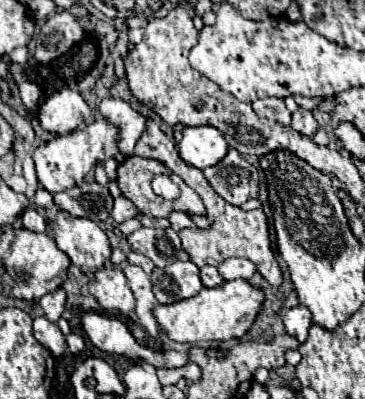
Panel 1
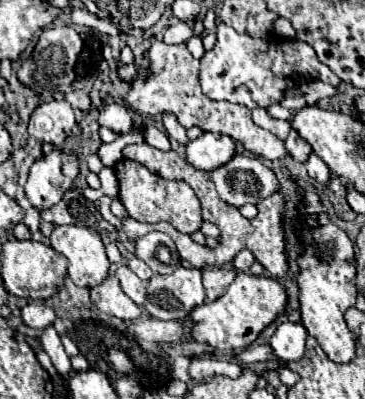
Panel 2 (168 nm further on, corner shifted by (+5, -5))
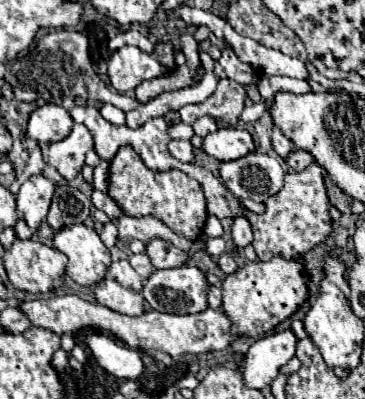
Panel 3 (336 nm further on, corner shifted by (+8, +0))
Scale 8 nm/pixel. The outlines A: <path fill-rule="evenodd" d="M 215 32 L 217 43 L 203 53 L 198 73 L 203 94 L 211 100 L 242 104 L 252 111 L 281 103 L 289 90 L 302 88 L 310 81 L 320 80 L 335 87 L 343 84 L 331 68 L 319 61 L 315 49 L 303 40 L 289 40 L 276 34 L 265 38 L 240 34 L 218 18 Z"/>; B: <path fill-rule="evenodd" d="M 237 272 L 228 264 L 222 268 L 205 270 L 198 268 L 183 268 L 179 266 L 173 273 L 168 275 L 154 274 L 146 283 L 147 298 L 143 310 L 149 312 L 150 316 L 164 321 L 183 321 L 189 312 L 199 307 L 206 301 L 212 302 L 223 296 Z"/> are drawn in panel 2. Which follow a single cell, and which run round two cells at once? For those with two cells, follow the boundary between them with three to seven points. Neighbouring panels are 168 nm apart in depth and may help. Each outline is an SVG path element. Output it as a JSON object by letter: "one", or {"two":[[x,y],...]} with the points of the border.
{"A":"one","B":{"two":[[200,271],[203,286],[206,300]]}}

